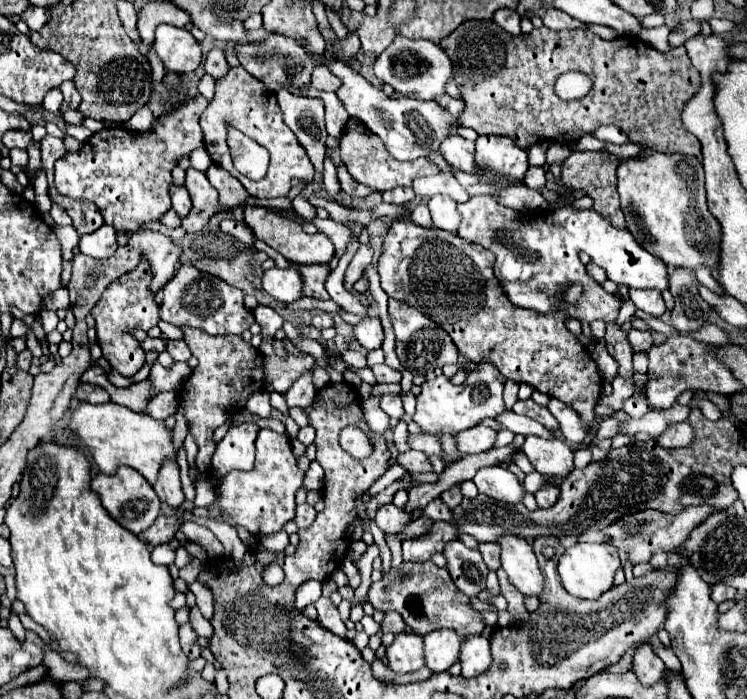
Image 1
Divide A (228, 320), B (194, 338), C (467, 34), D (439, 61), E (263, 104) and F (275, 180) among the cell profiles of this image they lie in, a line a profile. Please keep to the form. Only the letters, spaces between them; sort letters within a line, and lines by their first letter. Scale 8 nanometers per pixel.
A
B
C
D
E F

